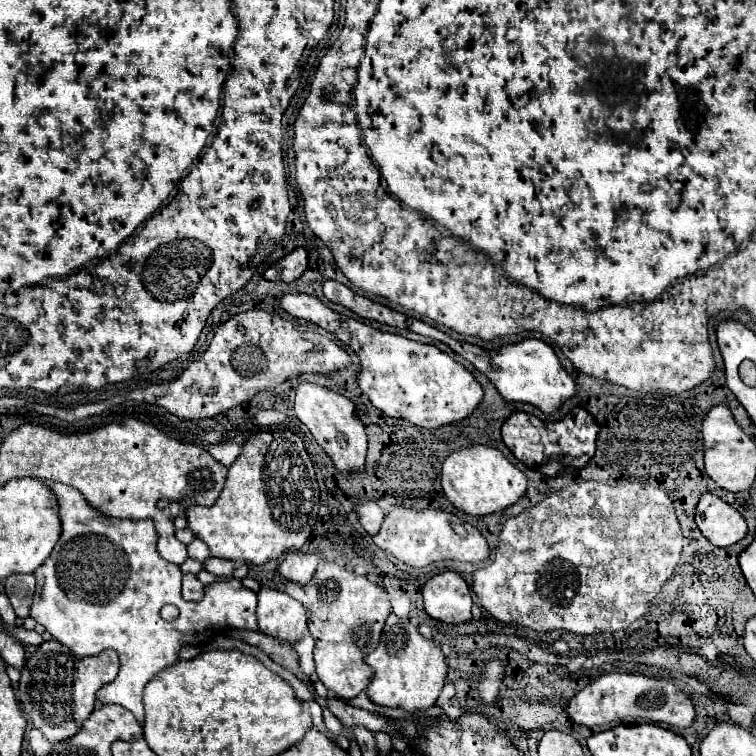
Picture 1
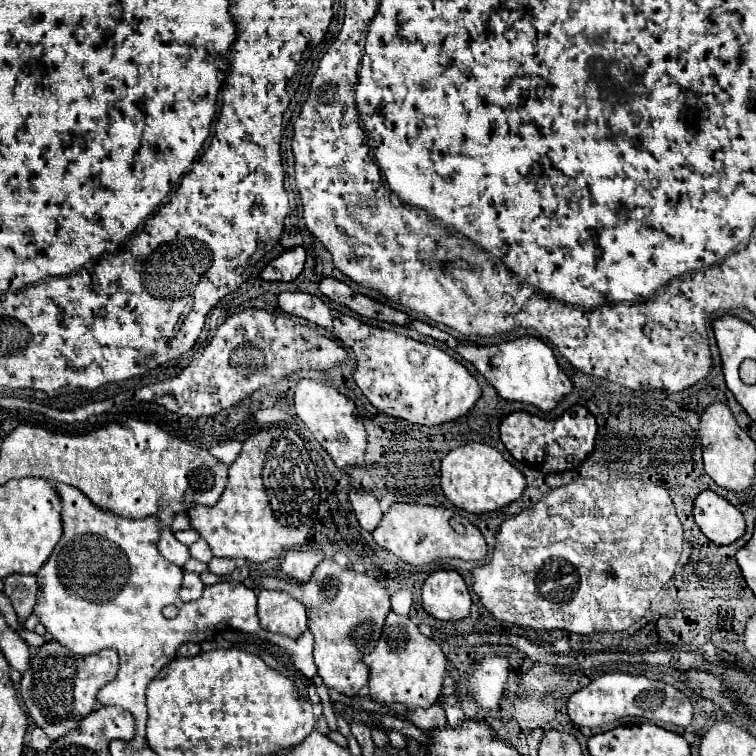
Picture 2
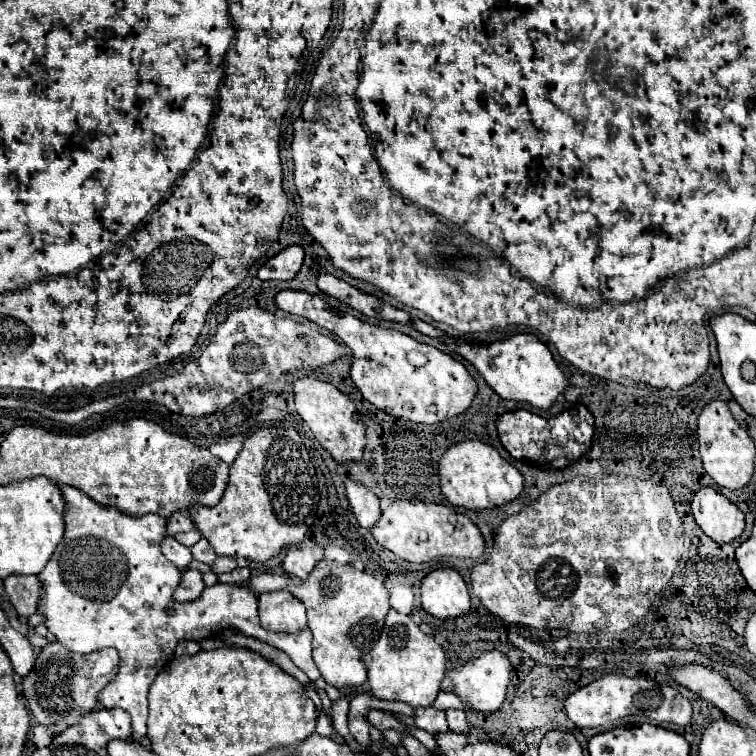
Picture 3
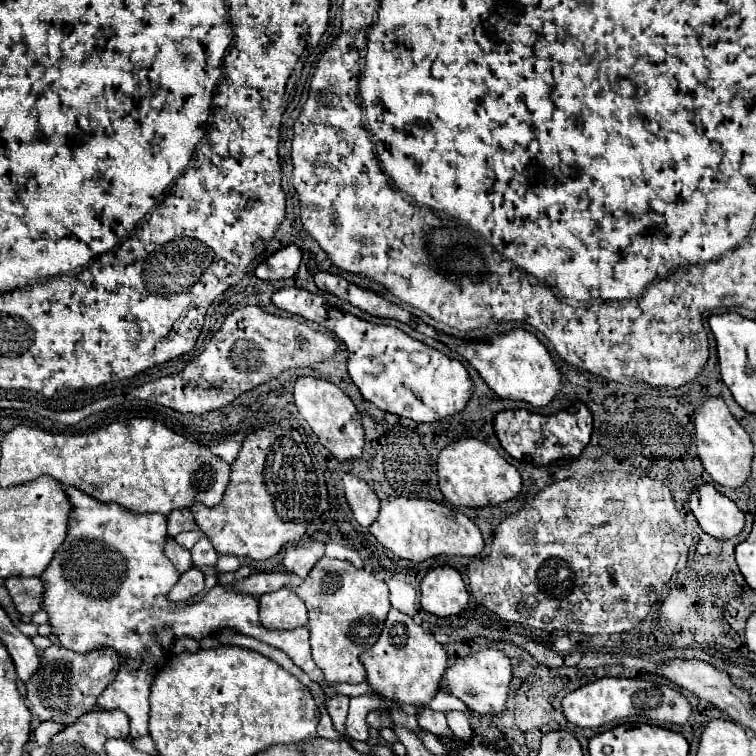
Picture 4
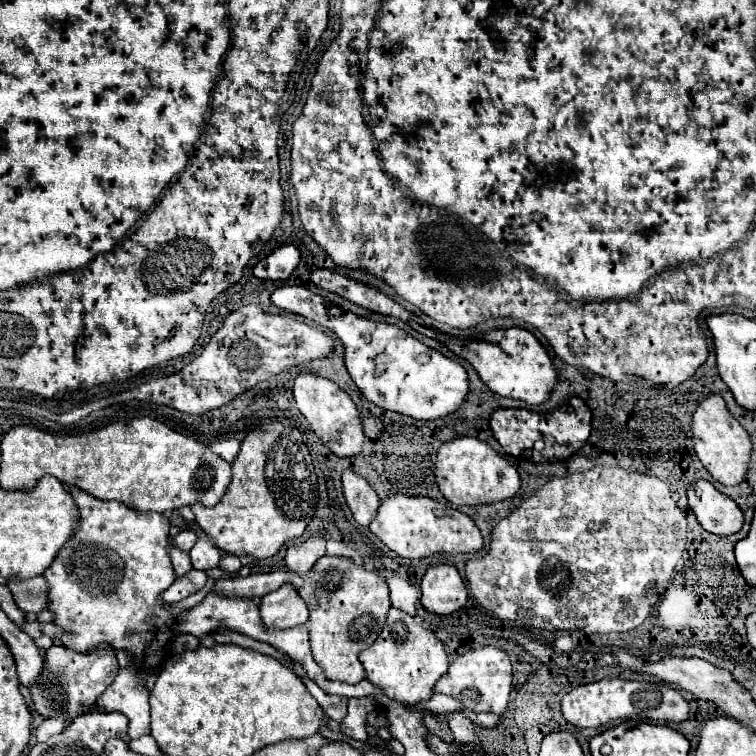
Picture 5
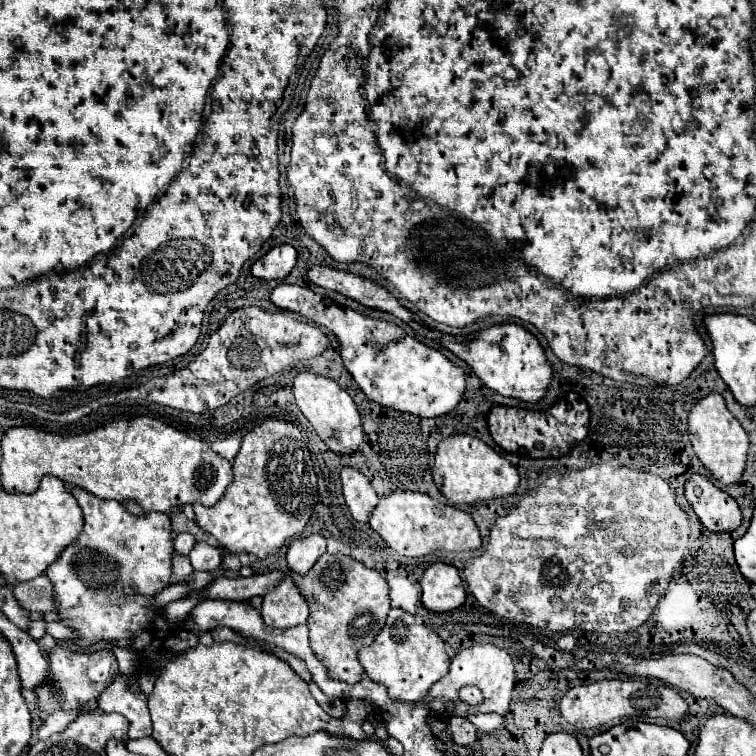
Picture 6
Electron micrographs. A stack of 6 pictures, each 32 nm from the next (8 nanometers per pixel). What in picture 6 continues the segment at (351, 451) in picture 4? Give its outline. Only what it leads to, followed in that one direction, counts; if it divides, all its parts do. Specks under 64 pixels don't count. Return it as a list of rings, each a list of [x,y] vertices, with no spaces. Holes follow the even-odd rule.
[[[312,370],[298,372],[298,376],[294,378],[292,390],[296,396],[298,408],[310,420],[316,434],[326,442],[326,446],[330,450],[334,450],[338,454],[350,454],[350,452],[358,450],[358,446],[364,440],[364,430],[362,430],[362,422],[360,422],[360,412],[346,390],[342,390],[332,378],[316,374]]]

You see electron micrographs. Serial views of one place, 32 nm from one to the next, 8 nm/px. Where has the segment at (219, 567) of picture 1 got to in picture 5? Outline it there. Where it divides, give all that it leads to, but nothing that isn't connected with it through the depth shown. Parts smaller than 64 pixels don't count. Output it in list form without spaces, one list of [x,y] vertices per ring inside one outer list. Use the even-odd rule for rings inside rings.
[[[222,554],[222,560],[220,560],[220,568],[226,570],[226,572],[238,572],[240,570],[240,558],[234,556],[234,554]]]

